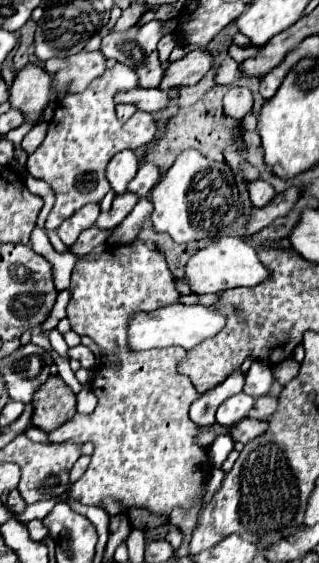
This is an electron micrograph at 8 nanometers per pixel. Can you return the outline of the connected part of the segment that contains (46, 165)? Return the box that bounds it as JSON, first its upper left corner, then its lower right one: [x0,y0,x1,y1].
[27,63,157,229]

